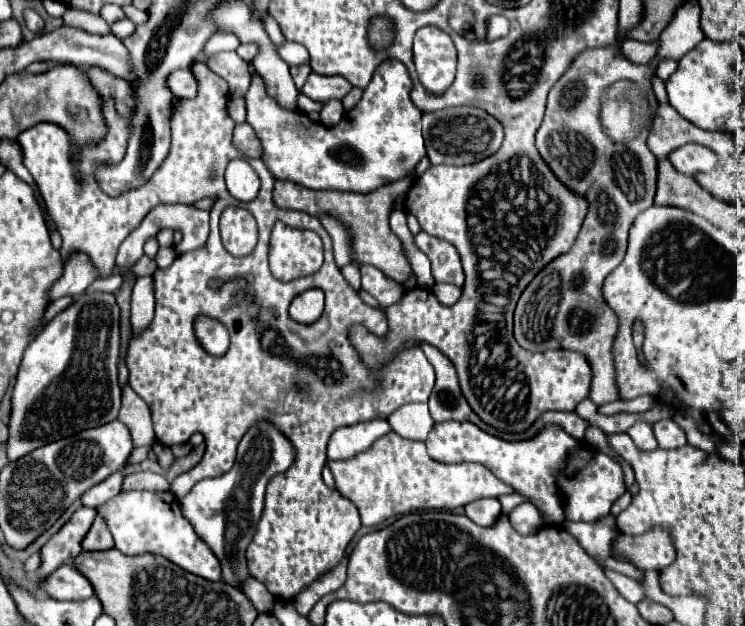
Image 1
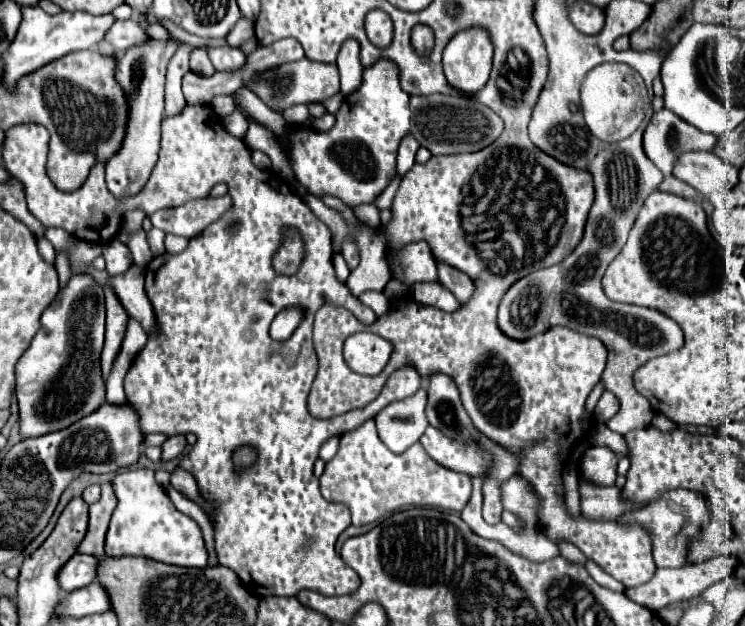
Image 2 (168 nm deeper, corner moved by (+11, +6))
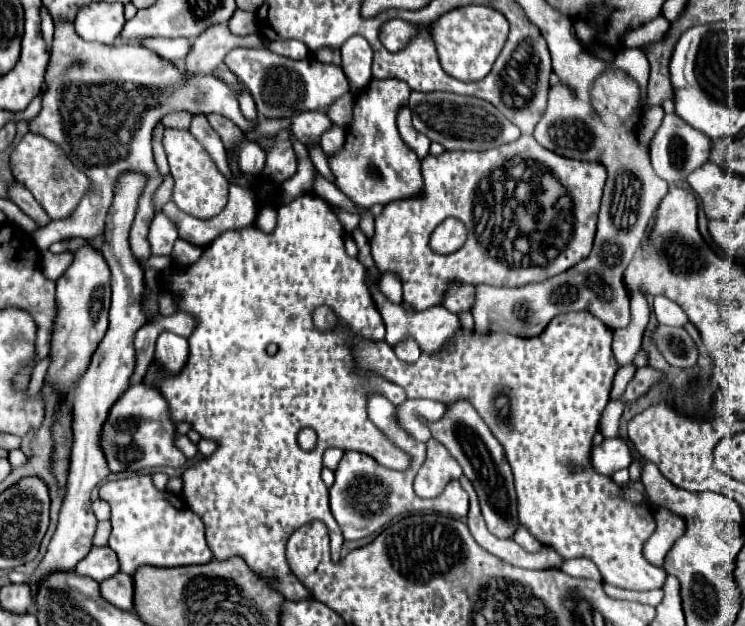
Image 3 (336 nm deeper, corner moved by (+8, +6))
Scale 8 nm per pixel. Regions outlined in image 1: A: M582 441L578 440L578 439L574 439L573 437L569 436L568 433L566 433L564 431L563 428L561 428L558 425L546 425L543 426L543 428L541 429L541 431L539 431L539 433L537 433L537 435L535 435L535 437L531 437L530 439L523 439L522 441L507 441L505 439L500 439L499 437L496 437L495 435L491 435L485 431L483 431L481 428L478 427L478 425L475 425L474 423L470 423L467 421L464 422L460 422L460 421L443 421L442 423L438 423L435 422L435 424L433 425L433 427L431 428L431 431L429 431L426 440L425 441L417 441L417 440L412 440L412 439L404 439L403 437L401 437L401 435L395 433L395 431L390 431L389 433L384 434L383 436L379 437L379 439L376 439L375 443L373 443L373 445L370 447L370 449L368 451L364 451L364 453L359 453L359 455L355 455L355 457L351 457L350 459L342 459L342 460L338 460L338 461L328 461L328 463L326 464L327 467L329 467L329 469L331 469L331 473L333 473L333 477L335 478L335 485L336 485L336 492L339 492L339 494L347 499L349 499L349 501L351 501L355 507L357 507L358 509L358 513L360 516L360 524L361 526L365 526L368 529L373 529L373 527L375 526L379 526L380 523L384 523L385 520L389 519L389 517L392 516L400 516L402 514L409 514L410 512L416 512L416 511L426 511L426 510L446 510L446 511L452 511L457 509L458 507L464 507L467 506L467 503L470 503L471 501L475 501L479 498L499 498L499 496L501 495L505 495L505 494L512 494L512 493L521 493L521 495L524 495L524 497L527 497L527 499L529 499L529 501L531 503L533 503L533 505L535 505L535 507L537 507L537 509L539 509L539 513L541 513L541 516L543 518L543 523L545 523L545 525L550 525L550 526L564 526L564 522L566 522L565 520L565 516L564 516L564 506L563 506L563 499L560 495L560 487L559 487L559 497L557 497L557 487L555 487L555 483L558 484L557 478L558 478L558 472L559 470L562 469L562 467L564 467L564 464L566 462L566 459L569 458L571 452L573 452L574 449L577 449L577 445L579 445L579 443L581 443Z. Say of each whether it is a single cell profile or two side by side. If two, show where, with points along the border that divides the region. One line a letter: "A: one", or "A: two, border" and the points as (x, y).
A: two, border (424, 441), (425, 450), (433, 459), (446, 463), (478, 462), (516, 492)

